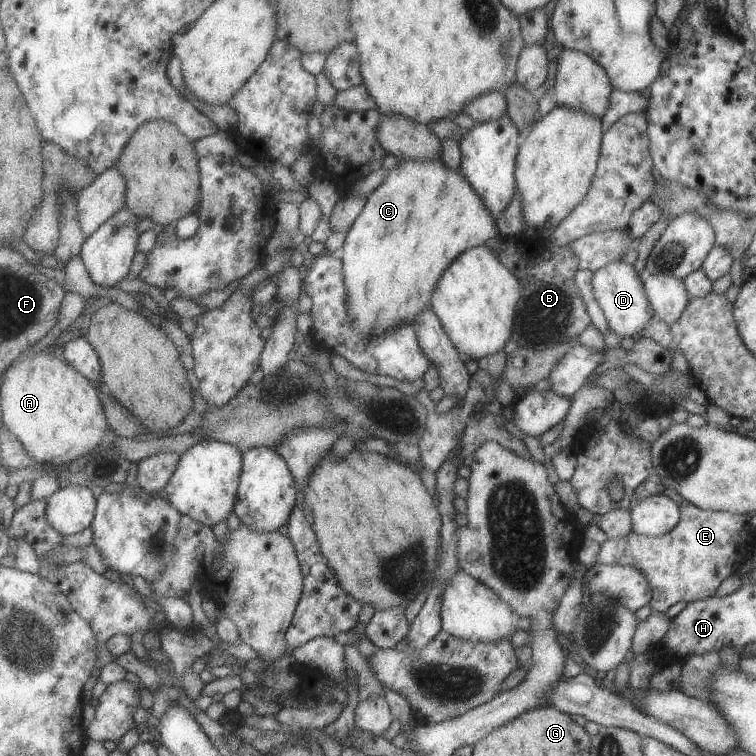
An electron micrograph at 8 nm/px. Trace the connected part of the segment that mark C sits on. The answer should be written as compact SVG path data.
M440 158L419 159L418 161L415 159L401 159L395 168L391 168L388 171L389 172L385 174L385 178L383 178L383 182L365 198L361 213L355 218L354 224L349 228L347 234L345 234L345 241L340 247L343 251L343 254L341 254L342 276L348 297L348 315L350 316L352 327L364 337L364 340L369 335L378 335L383 331L387 331L389 327L394 327L399 323L412 324L412 319L422 309L429 307L429 300L433 288L439 276L447 269L447 266L464 251L478 245L483 245L486 241L493 239L498 234L492 215L489 214L485 204L467 183L466 178L462 176L460 170L455 171L445 167Z

